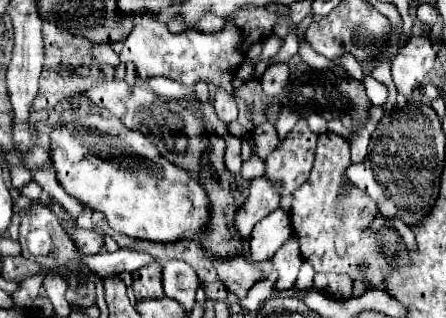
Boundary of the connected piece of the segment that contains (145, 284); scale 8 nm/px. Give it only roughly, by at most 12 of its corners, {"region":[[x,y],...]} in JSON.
{"region":[[162,268],[132,272],[136,298],[162,298]]}

